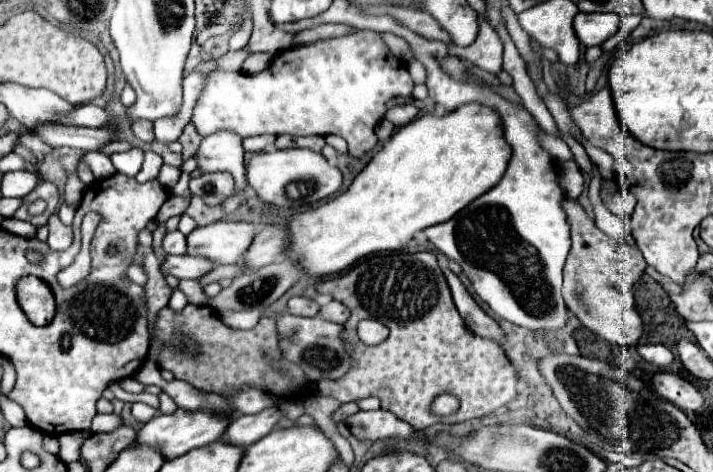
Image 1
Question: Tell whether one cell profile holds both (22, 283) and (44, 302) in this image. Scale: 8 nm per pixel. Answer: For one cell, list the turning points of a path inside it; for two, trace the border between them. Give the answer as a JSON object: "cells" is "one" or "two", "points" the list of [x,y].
{"cells":"one","points":[[36,291]]}

